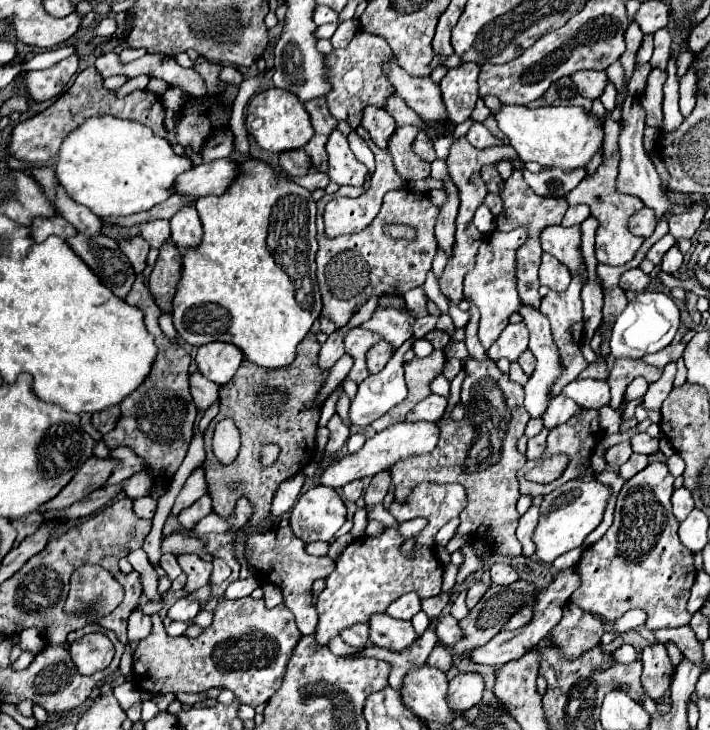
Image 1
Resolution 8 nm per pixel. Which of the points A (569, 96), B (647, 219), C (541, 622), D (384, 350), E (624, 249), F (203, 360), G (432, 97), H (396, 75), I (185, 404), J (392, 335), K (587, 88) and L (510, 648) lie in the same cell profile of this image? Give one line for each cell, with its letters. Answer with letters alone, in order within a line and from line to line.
A
B
C L
D
E
F
G H
I
J
K

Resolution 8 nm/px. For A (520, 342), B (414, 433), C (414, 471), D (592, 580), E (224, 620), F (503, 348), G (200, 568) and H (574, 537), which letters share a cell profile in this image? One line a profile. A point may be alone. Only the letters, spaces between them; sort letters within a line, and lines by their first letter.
A F
B
C
D
E
G
H

